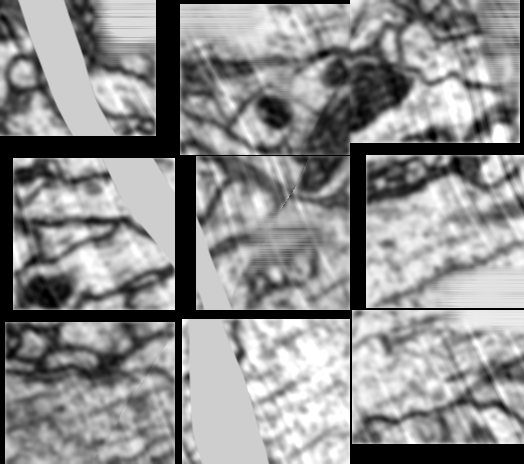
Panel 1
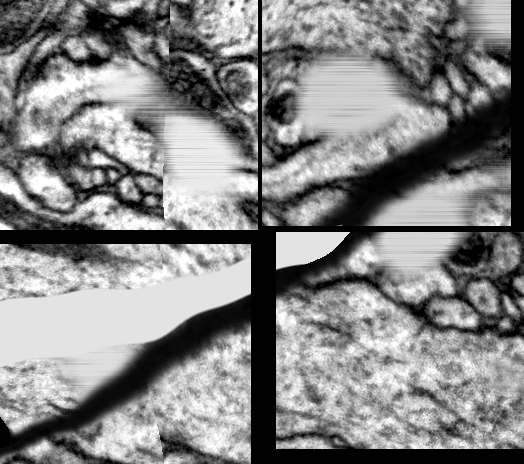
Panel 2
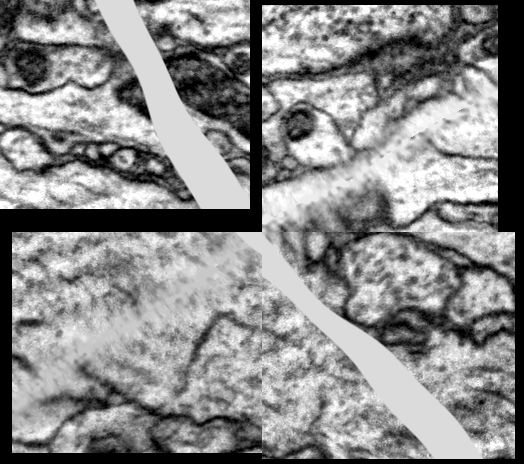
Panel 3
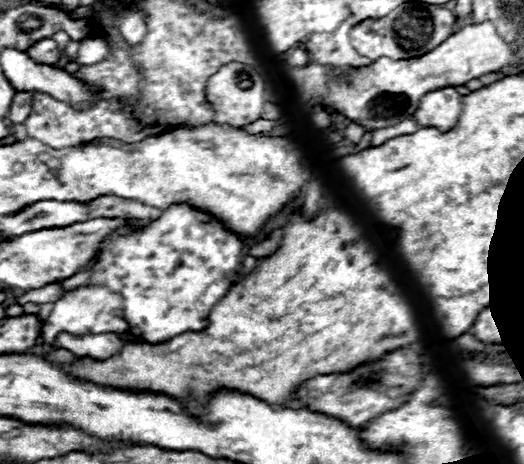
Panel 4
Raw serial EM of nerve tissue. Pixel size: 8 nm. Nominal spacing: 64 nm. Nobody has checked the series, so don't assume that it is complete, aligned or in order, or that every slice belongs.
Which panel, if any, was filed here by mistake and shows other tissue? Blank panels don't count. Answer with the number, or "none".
none

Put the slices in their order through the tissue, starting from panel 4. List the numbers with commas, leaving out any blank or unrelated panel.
4, 3, 1, 2

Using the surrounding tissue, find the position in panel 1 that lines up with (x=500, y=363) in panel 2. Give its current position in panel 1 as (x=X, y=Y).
(x=32, y=393)

